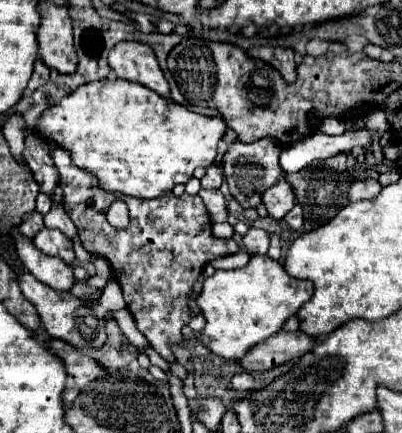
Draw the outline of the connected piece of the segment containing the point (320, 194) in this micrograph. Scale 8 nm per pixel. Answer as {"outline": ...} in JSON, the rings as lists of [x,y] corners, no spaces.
{"outline":[[[339,153],[339,155],[323,159],[323,161],[313,161],[309,167],[301,169],[299,173],[285,175],[287,183],[293,187],[293,191],[297,195],[297,201],[303,207],[305,231],[311,231],[311,229],[317,229],[317,227],[325,225],[349,203],[347,193],[349,193],[349,187],[355,181],[355,177],[353,177],[353,173],[349,173],[345,163],[347,163],[347,155]]]}

